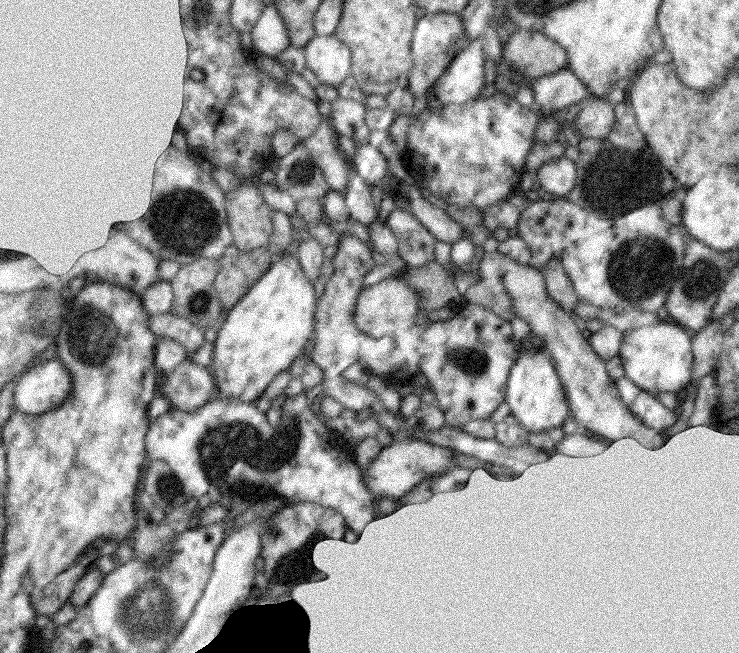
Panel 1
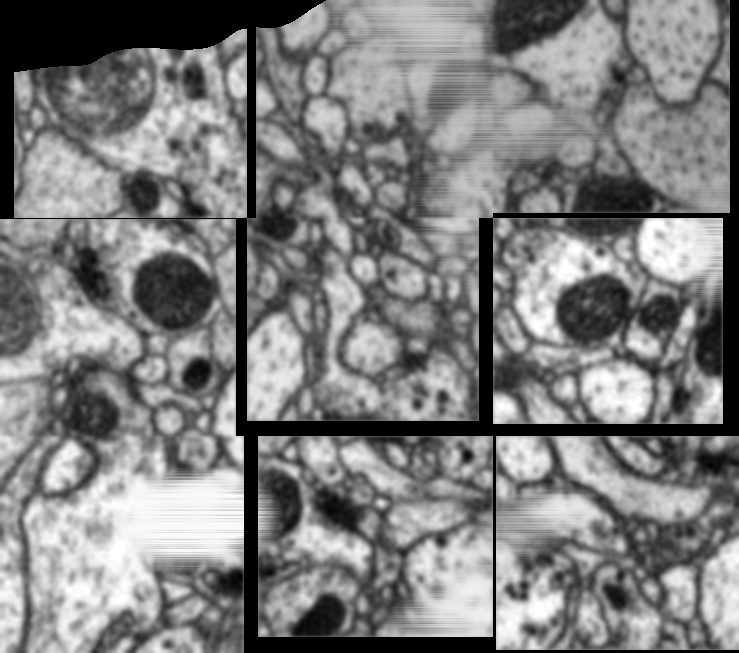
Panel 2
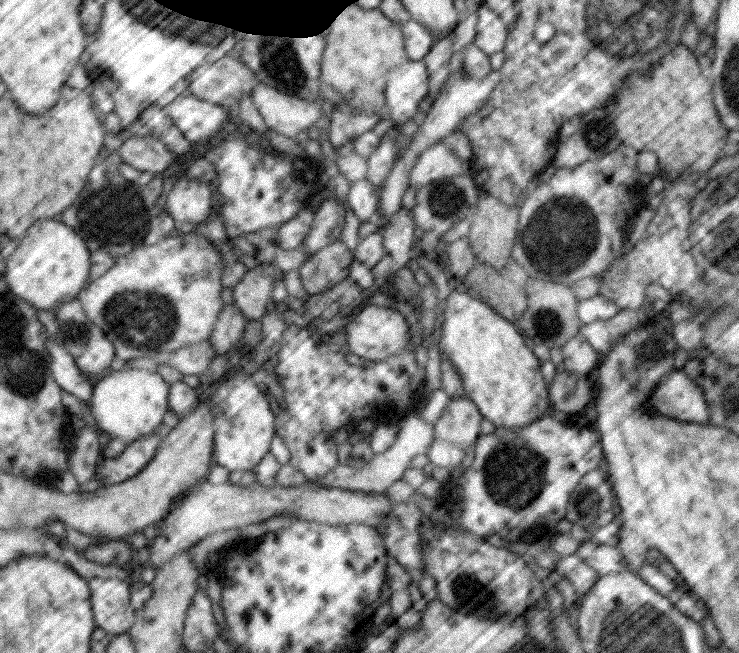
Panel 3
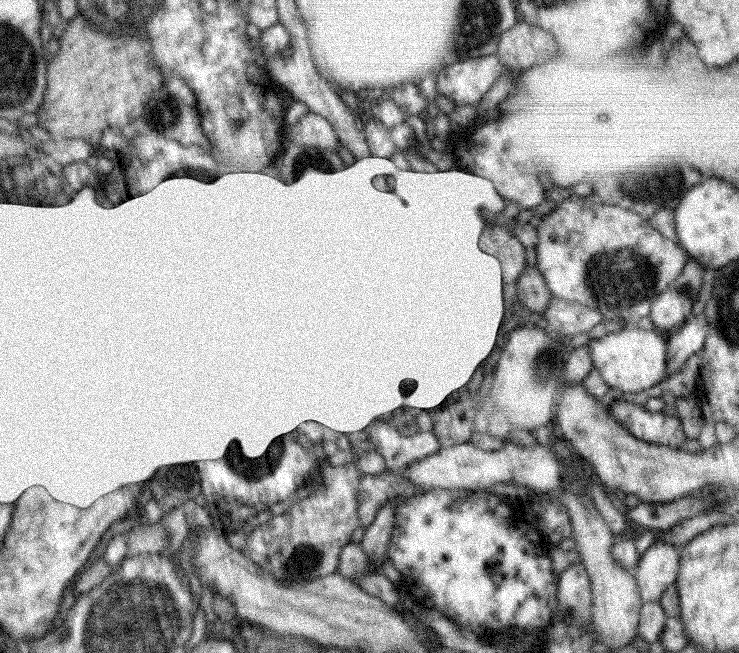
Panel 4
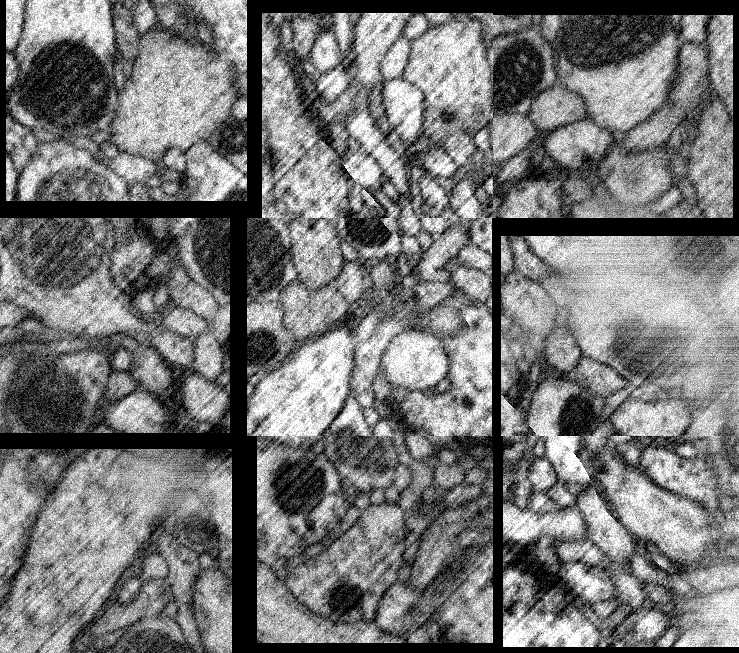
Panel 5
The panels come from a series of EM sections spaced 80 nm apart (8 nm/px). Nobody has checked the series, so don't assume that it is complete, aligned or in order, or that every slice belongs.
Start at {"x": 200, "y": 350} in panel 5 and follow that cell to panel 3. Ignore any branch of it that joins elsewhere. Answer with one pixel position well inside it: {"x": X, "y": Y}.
{"x": 580, "y": 359}

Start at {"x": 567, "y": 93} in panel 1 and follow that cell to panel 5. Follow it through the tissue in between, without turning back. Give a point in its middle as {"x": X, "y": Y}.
{"x": 581, "y": 145}

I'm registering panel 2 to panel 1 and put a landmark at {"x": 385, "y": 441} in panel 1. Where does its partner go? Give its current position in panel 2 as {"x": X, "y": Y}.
{"x": 383, "y": 500}

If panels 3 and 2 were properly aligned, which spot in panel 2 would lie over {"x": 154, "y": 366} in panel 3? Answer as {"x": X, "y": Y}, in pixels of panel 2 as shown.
{"x": 586, "y": 357}

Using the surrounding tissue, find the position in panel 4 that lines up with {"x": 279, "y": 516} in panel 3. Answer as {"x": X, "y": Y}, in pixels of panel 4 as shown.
{"x": 490, "y": 480}

